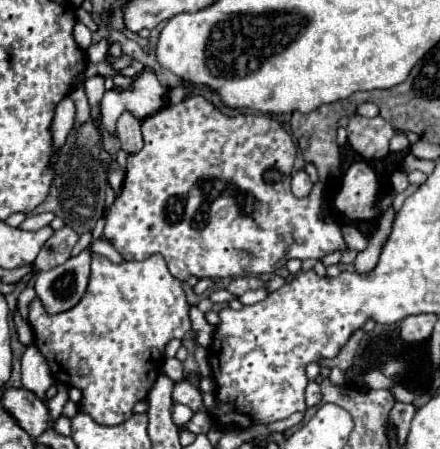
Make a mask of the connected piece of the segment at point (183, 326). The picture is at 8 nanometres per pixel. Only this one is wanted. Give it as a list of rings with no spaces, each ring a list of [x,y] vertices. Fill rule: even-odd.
[[[91,253],[89,285],[81,301],[61,313],[47,313],[35,297],[29,303],[29,325],[35,335],[35,347],[47,359],[49,371],[57,383],[77,387],[81,391],[79,411],[87,413],[99,425],[119,425],[133,415],[137,401],[143,401],[163,371],[163,349],[171,339],[183,339],[191,331],[189,303],[181,281],[175,279],[161,255],[151,255],[145,261],[111,263],[107,257]]]

